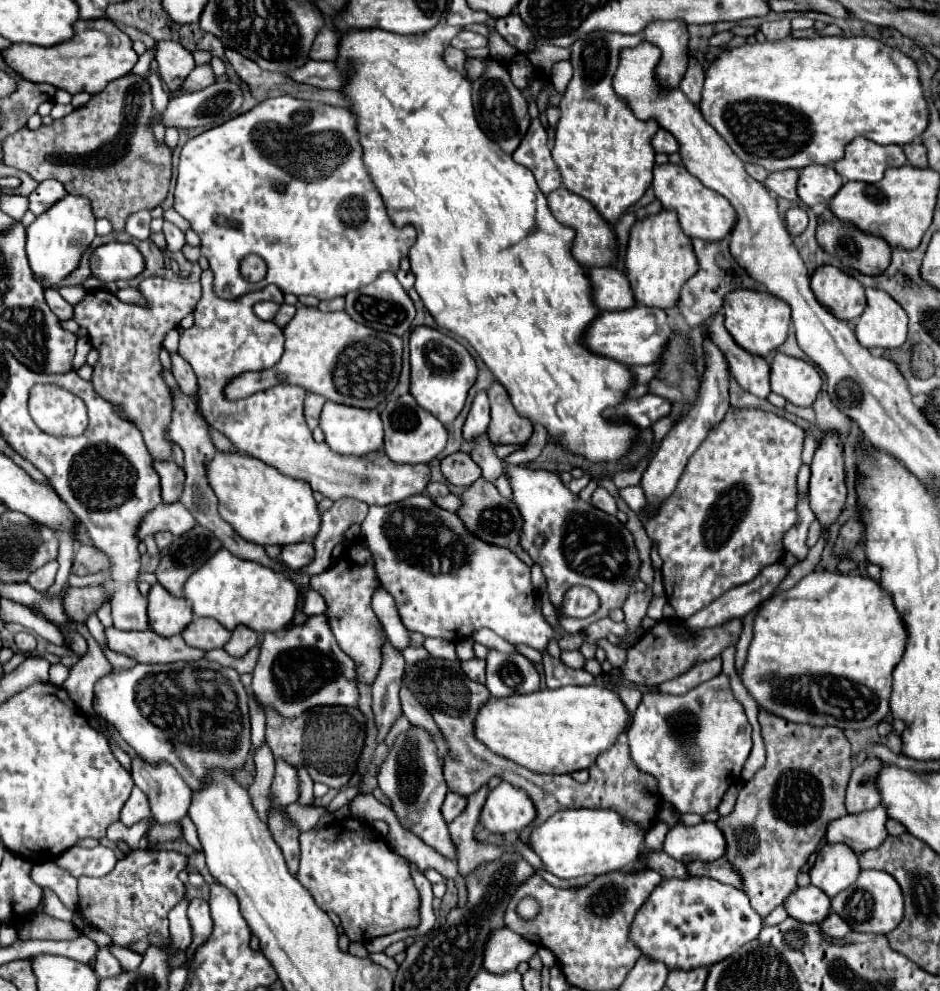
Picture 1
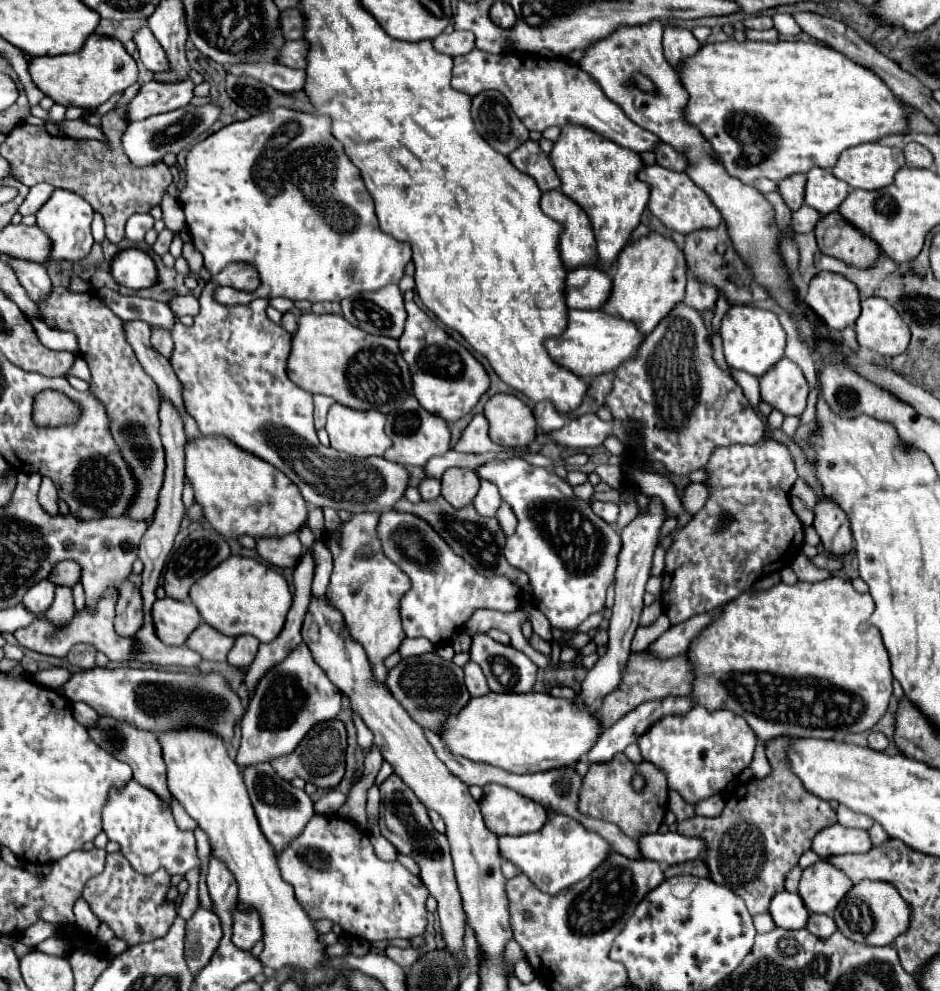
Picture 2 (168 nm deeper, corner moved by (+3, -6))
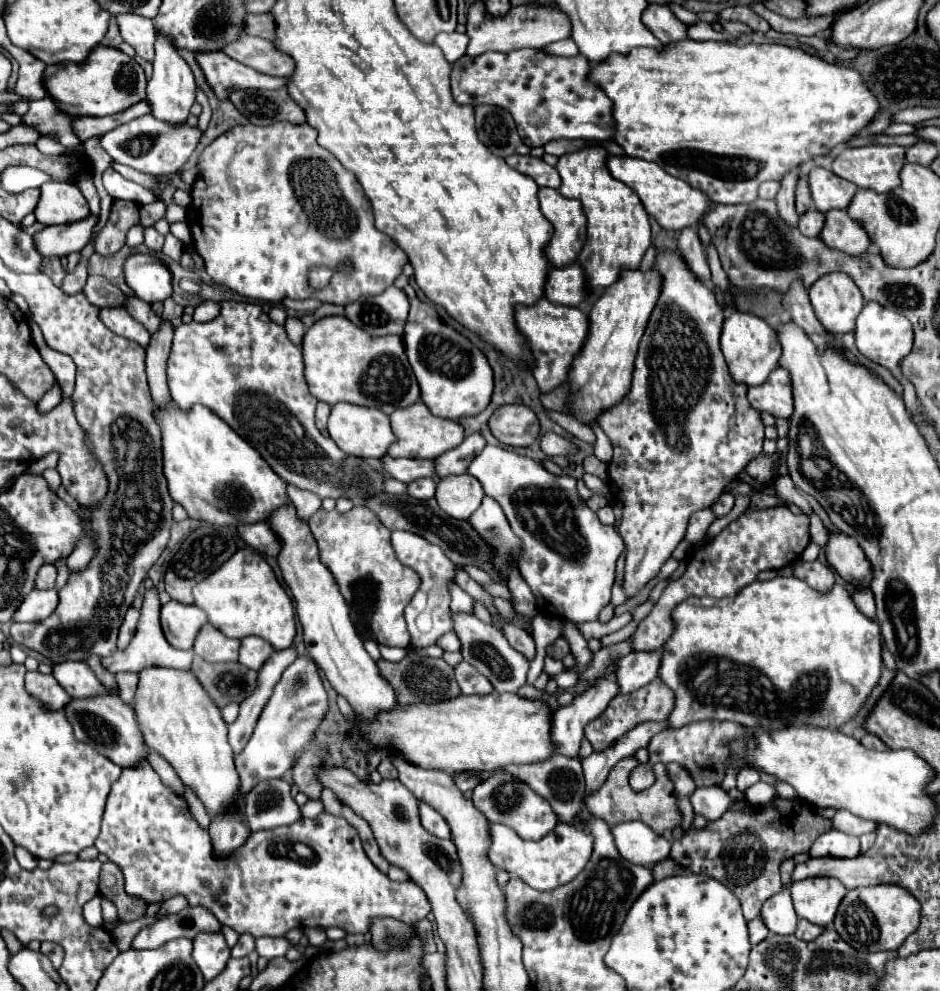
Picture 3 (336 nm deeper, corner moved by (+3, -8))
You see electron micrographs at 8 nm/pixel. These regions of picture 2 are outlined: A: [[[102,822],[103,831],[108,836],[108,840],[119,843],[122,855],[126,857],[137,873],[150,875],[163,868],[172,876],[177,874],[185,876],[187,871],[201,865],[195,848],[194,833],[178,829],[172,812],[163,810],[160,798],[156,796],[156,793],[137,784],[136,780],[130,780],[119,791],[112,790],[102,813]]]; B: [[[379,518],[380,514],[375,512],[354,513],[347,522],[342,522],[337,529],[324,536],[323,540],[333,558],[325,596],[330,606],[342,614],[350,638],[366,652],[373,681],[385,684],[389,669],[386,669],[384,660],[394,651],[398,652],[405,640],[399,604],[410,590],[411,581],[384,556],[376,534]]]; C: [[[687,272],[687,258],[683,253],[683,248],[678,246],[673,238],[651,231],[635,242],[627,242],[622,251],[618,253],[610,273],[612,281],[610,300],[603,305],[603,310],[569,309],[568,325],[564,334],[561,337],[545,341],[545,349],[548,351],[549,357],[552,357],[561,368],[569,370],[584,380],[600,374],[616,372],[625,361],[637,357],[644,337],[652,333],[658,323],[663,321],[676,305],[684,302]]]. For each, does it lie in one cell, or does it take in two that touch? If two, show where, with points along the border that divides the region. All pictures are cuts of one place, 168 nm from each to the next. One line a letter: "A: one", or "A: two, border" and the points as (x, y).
A: one
B: one
C: two, border (603, 310), (615, 316), (631, 320), (645, 335)

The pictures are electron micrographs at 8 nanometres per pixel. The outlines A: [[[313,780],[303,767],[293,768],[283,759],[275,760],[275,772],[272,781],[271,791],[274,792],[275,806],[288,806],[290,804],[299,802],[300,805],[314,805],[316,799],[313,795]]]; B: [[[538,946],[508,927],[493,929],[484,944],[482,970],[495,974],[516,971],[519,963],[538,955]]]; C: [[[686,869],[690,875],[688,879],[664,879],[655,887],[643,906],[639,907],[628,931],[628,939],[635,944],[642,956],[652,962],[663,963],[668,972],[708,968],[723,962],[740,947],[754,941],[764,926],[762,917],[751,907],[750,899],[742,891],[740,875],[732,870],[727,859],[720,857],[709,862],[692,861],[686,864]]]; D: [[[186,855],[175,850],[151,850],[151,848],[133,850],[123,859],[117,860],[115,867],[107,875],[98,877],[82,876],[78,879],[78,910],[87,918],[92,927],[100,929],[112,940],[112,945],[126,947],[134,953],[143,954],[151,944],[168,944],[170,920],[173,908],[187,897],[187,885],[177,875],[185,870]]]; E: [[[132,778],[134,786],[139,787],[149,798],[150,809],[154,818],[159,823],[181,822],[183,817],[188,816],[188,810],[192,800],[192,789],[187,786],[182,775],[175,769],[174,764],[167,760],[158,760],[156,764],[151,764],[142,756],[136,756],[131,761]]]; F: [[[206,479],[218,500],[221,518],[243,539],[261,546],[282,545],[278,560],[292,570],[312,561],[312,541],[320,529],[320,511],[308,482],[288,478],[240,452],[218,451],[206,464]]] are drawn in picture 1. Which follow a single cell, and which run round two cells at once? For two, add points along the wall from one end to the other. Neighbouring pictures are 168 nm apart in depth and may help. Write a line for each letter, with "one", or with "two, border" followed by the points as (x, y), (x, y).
A: two, border (296, 768), (299, 781), (298, 801)
B: one
C: two, border (690, 876), (714, 878), (719, 882), (741, 889)
D: one
E: one
F: two, border (311, 542), (303, 541), (282, 545)

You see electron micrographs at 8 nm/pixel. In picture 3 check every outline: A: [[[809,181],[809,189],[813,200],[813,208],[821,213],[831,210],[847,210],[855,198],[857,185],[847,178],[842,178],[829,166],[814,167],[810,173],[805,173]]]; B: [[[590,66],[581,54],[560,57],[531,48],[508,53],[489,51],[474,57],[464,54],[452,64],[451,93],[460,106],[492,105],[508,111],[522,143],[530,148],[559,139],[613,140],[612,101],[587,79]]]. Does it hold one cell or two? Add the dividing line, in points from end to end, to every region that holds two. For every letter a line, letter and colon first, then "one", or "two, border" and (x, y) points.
A: one
B: one

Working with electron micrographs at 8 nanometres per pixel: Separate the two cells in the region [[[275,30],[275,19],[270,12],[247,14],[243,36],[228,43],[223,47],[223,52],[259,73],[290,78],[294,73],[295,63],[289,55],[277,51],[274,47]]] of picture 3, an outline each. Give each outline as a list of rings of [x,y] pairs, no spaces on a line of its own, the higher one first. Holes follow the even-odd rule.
[[[270,12],[263,14],[247,14],[245,17],[243,34],[274,42],[275,30],[275,19]]]
[[[243,34],[223,47],[223,52],[235,61],[272,77],[290,78],[294,73],[294,60],[277,51],[273,42],[267,39]]]

